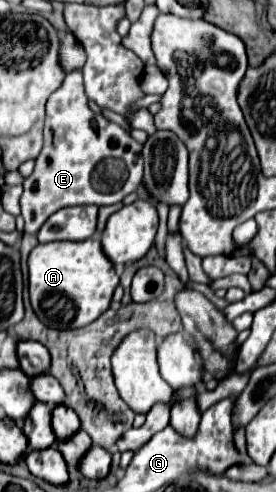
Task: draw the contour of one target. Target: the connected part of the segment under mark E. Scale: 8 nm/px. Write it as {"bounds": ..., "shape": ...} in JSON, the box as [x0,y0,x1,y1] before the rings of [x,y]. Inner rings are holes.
{"bounds":[21,69,143,233],"shape":[[[73,69],[65,75],[61,87],[47,101],[47,119],[45,119],[45,145],[35,161],[35,171],[23,183],[21,195],[21,213],[25,219],[25,233],[37,233],[49,215],[61,207],[71,205],[113,205],[123,201],[125,195],[133,193],[143,179],[143,161],[141,161],[141,143],[137,143],[127,131],[119,125],[107,121],[103,115],[97,115],[89,107],[89,99],[83,91],[83,71]]]}

